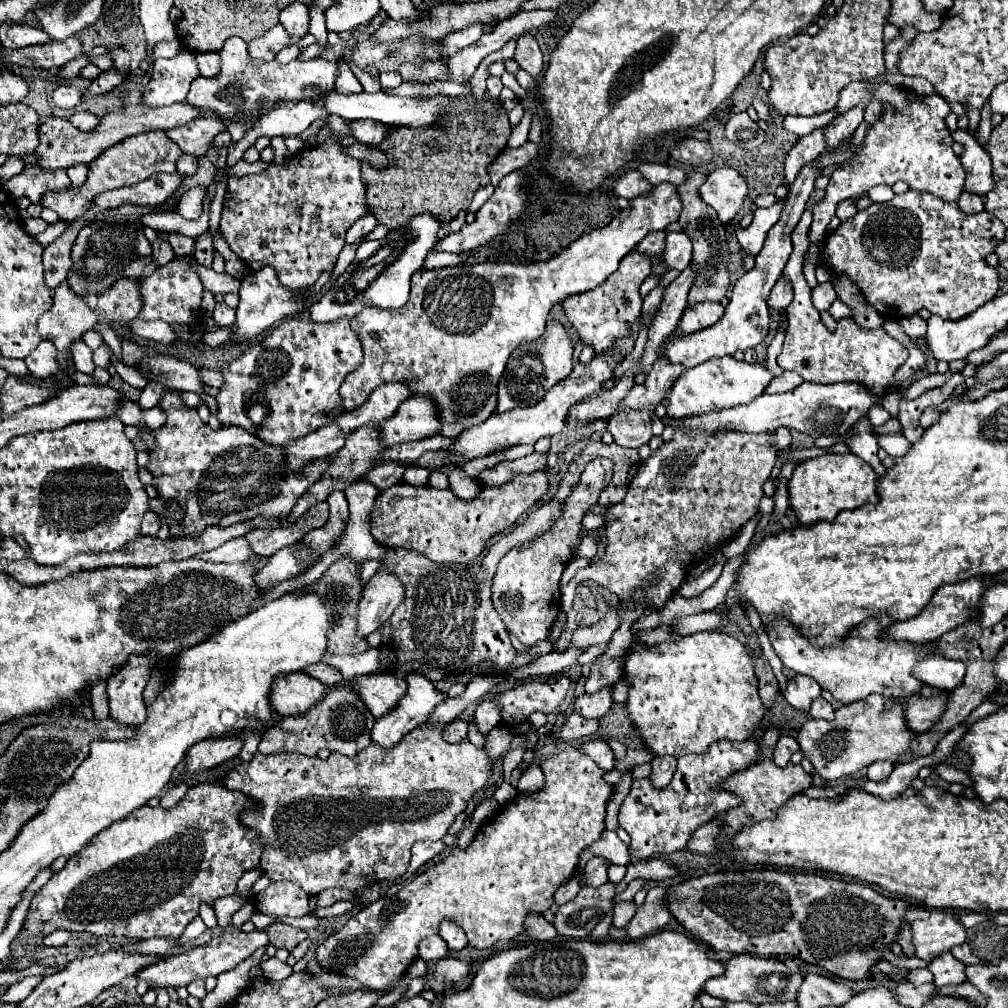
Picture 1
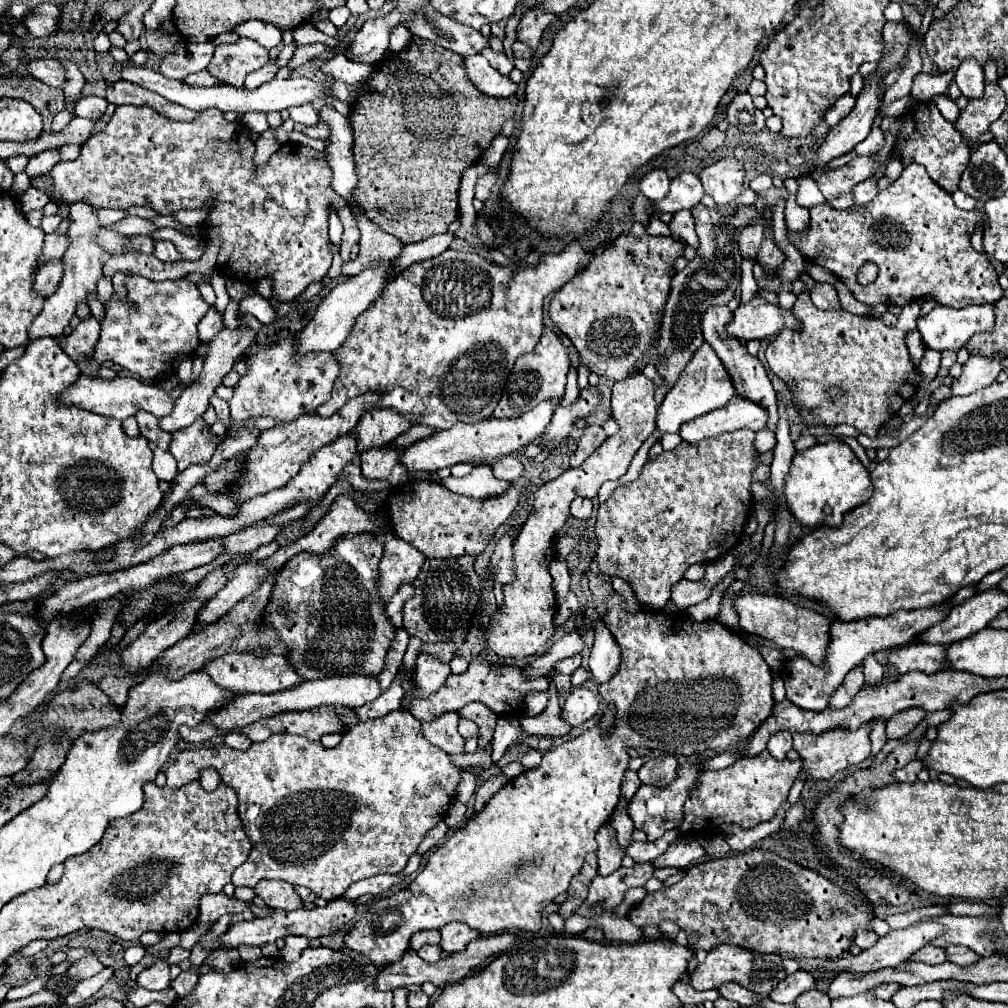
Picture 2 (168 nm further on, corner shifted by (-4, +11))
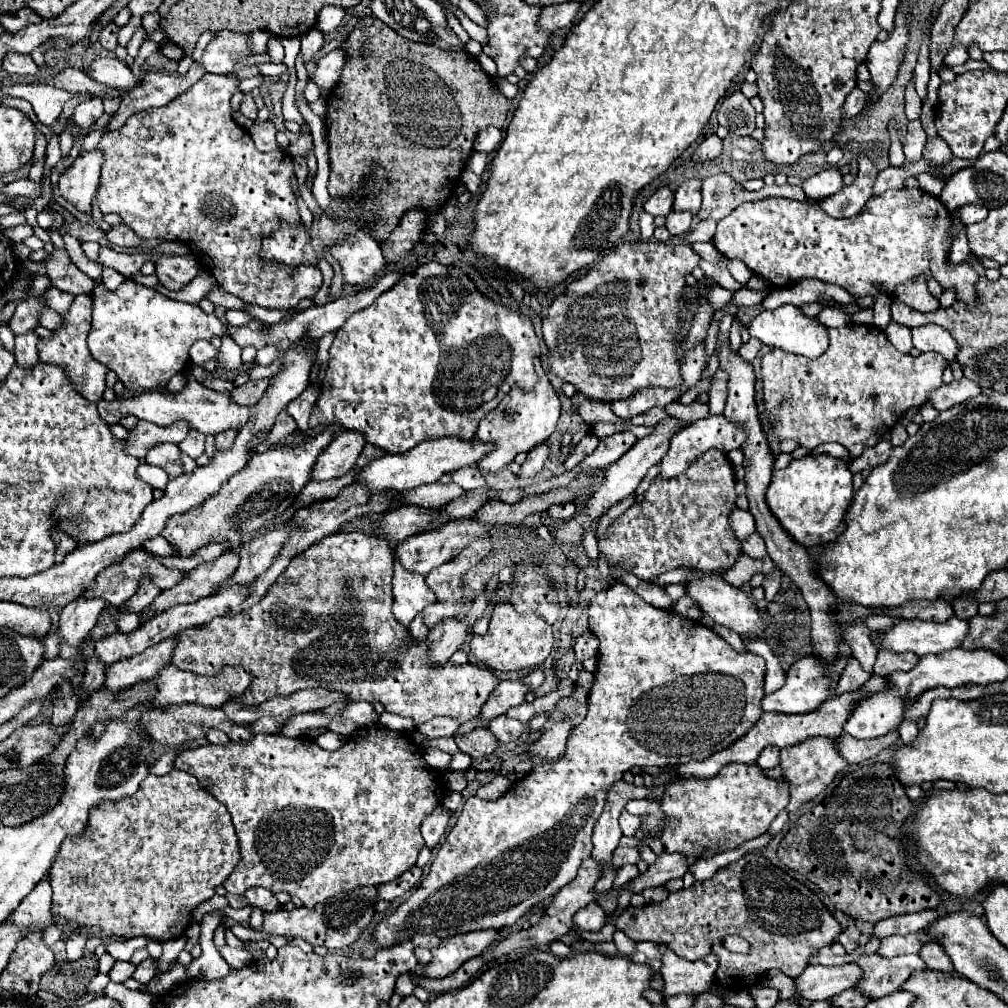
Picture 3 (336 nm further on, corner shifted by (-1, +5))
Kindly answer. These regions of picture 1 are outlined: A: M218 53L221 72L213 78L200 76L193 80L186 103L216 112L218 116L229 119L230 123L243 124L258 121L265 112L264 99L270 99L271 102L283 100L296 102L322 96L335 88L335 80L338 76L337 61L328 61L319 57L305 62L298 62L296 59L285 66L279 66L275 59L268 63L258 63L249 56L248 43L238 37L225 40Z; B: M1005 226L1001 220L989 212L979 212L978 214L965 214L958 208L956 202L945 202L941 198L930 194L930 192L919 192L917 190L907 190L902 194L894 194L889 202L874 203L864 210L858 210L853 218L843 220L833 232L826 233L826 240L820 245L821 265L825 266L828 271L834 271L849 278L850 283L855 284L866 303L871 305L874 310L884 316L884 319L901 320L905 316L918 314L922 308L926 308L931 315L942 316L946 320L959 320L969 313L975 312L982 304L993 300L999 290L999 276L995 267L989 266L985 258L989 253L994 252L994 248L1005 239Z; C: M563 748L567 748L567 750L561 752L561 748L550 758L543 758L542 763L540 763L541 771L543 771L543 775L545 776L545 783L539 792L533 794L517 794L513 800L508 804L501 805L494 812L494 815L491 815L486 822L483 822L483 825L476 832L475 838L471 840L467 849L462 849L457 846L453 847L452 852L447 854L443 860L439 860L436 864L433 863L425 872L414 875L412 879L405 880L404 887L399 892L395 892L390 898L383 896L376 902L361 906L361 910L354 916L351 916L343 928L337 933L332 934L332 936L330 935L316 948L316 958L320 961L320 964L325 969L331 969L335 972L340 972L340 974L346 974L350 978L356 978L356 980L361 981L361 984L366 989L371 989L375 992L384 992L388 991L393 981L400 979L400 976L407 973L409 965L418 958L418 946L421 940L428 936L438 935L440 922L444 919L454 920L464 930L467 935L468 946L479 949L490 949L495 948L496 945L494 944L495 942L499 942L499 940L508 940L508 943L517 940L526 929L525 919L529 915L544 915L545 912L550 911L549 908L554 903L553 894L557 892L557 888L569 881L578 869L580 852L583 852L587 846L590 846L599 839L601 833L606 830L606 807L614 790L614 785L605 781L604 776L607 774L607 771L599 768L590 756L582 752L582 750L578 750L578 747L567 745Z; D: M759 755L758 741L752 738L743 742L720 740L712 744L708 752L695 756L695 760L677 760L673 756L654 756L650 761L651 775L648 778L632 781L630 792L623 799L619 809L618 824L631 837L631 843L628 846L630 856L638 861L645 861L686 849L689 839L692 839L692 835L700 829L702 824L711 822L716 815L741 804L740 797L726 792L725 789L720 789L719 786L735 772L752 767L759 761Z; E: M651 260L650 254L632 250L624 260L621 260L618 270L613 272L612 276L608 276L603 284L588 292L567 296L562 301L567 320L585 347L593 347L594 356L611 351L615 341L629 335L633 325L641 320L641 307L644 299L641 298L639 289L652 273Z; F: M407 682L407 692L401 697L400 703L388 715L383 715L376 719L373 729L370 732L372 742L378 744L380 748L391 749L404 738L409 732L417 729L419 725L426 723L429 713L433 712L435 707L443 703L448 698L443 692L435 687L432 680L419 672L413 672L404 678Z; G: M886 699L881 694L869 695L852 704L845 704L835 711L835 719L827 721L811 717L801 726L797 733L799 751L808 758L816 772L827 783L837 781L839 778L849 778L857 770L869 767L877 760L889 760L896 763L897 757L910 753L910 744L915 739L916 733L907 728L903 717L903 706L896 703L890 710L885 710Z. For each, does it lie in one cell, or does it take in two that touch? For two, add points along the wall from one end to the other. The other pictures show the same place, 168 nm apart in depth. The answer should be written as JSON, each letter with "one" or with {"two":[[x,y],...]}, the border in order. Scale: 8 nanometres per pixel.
{"A":"one","B":"one","C":"one","D":{"two":[[677,760],[669,783],[662,789],[658,789],[648,777]]},"E":"one","F":"one","G":"one"}

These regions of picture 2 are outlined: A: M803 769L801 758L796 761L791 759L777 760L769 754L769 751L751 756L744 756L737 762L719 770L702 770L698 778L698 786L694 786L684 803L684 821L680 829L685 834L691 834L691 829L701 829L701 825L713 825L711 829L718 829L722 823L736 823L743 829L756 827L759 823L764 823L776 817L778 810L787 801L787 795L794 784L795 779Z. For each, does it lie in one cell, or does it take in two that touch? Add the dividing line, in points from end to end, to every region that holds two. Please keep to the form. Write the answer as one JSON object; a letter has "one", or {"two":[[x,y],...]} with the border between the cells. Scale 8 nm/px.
{"A":"one"}

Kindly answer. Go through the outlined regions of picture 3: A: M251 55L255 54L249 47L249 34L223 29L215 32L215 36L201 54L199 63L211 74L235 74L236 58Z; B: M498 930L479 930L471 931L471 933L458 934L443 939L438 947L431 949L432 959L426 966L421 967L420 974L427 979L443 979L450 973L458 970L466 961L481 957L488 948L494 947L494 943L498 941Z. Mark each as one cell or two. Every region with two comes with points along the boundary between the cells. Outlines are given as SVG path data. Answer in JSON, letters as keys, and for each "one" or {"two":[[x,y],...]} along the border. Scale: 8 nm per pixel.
{"A":"one","B":"one"}

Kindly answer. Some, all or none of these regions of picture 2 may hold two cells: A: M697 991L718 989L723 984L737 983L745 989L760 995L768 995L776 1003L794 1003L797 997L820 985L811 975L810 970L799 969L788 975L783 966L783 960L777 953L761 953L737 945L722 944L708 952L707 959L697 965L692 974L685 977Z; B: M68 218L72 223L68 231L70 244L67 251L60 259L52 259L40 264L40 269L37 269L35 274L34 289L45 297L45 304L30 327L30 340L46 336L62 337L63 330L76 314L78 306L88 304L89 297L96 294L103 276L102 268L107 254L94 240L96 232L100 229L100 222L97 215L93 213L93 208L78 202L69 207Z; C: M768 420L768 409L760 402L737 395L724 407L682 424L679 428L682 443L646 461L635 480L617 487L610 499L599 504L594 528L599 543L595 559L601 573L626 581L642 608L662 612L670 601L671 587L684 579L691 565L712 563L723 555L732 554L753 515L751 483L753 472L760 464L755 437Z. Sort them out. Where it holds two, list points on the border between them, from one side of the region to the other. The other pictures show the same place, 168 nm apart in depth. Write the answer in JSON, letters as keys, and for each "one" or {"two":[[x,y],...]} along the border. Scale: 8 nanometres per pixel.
{"A":{"two":[[787,974],[768,993],[768,996]]},"B":{"two":[[62,257],[64,265],[63,276],[54,291],[45,298]]},"C":{"two":[[756,431],[743,427],[720,432],[693,443],[682,441]]}}

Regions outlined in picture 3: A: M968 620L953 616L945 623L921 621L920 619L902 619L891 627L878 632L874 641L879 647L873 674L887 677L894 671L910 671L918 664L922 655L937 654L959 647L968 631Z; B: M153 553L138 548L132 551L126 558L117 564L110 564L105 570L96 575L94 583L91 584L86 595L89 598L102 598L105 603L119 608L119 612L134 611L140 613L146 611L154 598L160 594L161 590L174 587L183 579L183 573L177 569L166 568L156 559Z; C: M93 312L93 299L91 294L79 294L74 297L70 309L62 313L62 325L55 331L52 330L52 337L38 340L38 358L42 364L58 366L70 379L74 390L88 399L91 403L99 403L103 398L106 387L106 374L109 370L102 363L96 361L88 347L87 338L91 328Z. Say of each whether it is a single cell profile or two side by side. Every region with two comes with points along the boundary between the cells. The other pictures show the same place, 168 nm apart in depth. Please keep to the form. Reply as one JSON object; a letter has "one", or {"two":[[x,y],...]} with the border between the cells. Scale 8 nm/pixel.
{"A":{"two":[[879,648],[886,648],[893,652],[911,651],[919,657]]},"B":{"two":[[161,589],[145,573],[140,578],[135,593],[119,608]]},"C":"one"}

